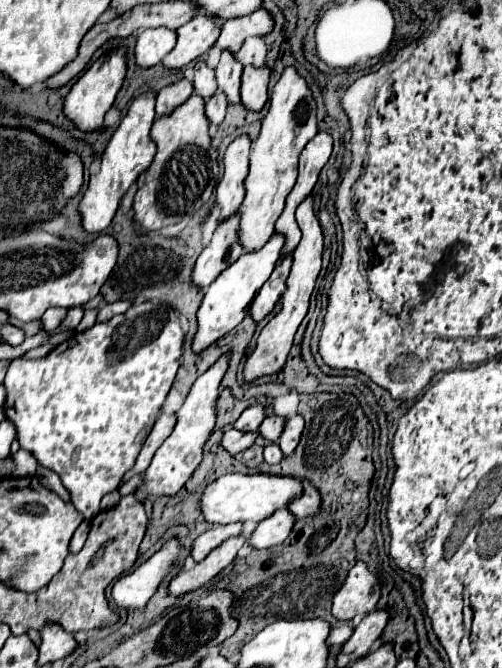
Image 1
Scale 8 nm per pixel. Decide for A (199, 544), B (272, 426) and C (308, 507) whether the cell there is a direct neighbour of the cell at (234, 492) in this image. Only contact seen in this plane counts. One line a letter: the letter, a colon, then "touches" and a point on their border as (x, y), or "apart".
A: touches (228, 523)
B: apart
C: touches (299, 494)

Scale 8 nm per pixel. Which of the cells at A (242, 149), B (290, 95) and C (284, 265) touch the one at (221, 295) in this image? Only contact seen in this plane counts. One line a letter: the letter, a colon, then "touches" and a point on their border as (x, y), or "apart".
A: apart
B: touches (259, 248)
C: touches (262, 286)

